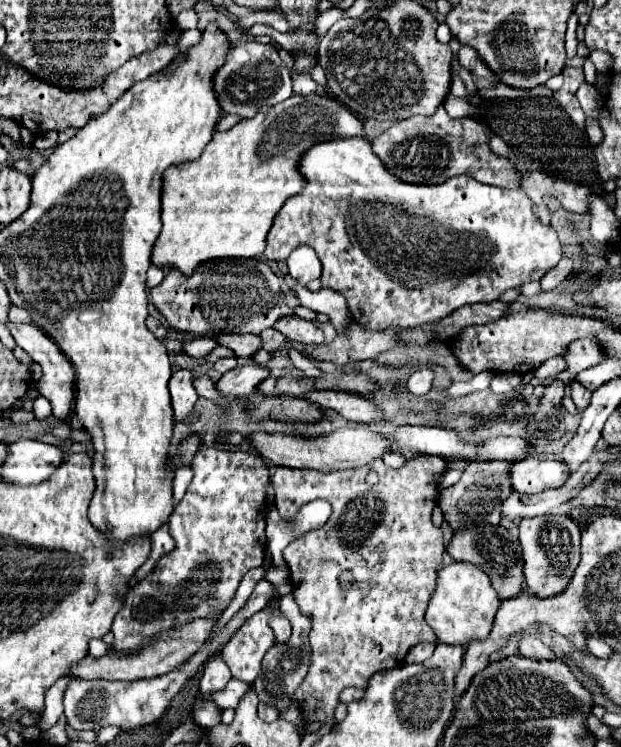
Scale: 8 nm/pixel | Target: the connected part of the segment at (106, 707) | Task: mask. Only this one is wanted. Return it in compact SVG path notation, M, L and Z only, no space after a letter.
M262 579L256 585L254 593L250 595L248 603L214 635L212 641L204 643L202 649L190 657L190 661L186 661L184 665L180 665L178 669L174 669L162 677L140 679L140 681L102 681L102 679L100 681L70 681L70 685L66 687L66 693L64 693L64 715L66 715L68 725L72 729L96 729L96 727L106 727L106 725L118 725L122 729L136 729L136 727L154 723L166 711L172 697L198 673L200 665L210 655L220 653L224 643L240 629L242 621L246 621L250 615L254 615L266 607L266 601L270 601L270 595L274 591L276 591L276 587Z

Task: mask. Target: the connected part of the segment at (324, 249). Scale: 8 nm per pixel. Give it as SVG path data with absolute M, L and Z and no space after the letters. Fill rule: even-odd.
M364 137L330 139L330 141L322 141L318 145L312 145L308 149L308 153L300 157L298 171L306 179L306 187L300 193L296 193L294 197L290 197L282 205L282 209L276 213L272 229L266 237L264 255L274 261L284 261L292 253L292 249L296 249L300 245L314 247L314 251L318 253L318 257L322 261L322 267L324 267L324 273L320 277L322 287L330 287L330 289L342 293L348 301L348 309L352 313L352 319L370 331L386 331L390 327L410 329L410 327L418 327L428 321L444 319L446 315L450 315L452 311L456 311L458 307L462 307L466 303L496 301L500 297L500 293L510 287L520 287L526 281L540 281L544 277L544 273L550 267L558 265L558 261L562 259L562 247L556 231L552 229L552 225L544 225L534 215L532 201L522 189L510 191L510 189L500 189L500 187L492 187L492 185L482 185L482 183L474 181L472 177L452 177L450 181L444 181L442 185L406 185L404 181L398 181L398 177L394 177L392 173L386 173L386 167L382 165L382 161L378 161L378 157L372 151L372 143ZM480 261L490 261L490 269L486 269L486 273L446 273L446 269L442 269L442 263L476 263L470 267L478 267Z

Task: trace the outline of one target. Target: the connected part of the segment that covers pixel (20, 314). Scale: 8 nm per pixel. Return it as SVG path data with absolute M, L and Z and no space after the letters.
M16 305L10 307L10 311L8 311L8 321L10 321L10 323L32 323L30 315L26 313L26 309L20 309L20 307L16 307Z

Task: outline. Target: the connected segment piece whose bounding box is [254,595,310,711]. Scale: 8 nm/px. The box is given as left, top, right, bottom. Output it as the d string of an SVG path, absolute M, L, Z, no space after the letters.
M284 595L280 599L280 609L282 609L284 617L294 625L294 631L292 631L292 635L286 643L276 643L266 651L266 655L262 659L264 661L262 663L262 673L256 677L254 687L256 687L258 697L260 697L262 703L274 705L280 711L284 711L290 705L290 695L294 695L294 691L302 685L302 679L306 677L308 667L310 667L310 643L308 643L310 619L300 613L292 595Z

